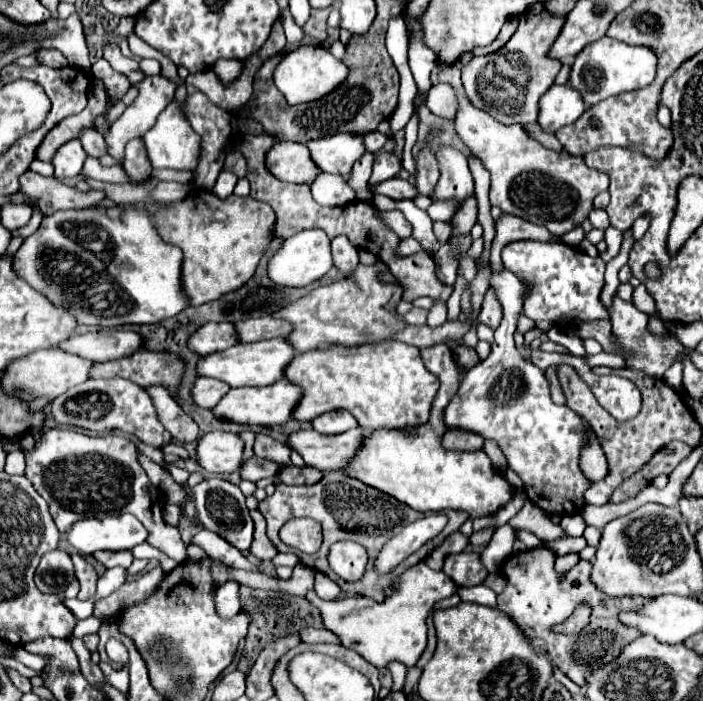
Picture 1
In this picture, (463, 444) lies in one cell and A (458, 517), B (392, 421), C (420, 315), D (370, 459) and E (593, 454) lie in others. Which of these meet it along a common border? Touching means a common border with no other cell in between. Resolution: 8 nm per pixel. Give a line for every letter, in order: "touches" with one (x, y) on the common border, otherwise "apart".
A: apart
B: apart
C: apart
D: touches (455, 450)
E: apart

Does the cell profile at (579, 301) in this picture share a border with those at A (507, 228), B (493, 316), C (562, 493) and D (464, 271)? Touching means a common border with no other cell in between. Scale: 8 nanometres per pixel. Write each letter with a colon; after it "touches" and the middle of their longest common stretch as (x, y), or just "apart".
A: touches (519, 240)
B: apart
C: touches (513, 273)
D: apart

